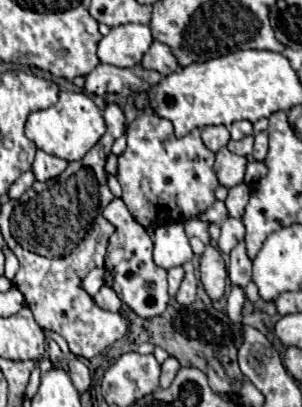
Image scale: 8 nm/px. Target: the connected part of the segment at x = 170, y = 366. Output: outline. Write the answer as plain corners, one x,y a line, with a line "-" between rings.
168,357
164,363
162,363
162,377
160,377
160,387
170,387
176,371
180,369
180,363
176,357

